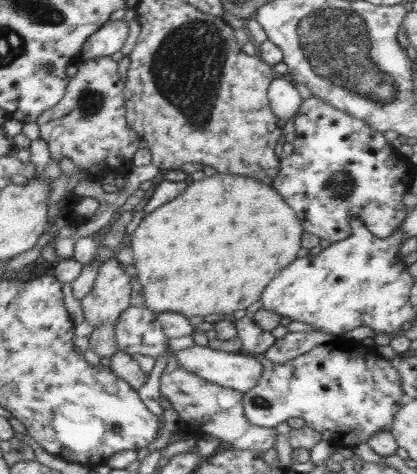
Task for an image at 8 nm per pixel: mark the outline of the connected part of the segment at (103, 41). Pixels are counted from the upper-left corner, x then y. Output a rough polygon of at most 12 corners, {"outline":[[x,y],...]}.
{"outline":[[123,19],[107,21],[84,42],[79,61],[111,56],[127,40]]}

